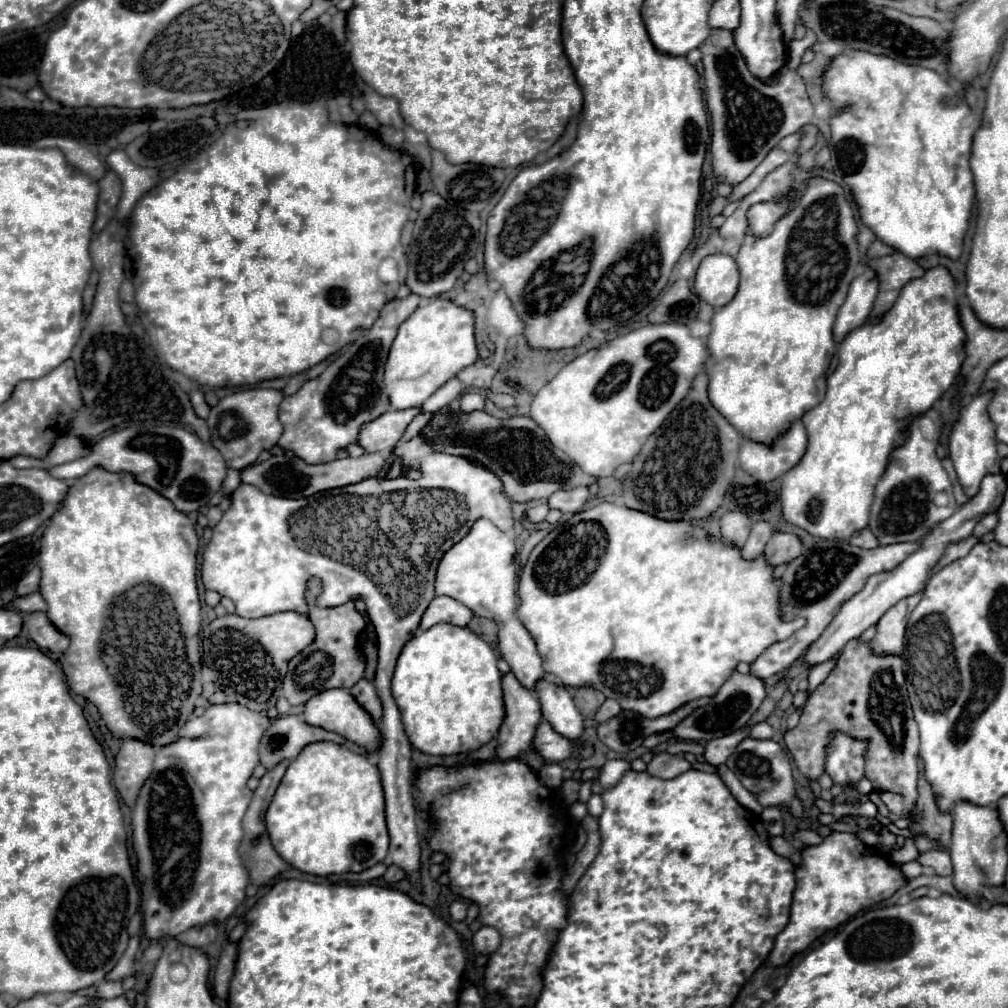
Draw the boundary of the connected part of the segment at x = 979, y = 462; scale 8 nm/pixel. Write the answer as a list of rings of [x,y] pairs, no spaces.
[[[983,392],[983,394],[973,396],[969,404],[961,406],[959,418],[949,434],[949,458],[953,460],[957,480],[963,486],[967,498],[973,498],[979,492],[983,472],[989,472],[989,468],[999,468],[995,424],[991,422],[991,418],[987,414],[987,404],[991,398],[993,398],[993,392]]]

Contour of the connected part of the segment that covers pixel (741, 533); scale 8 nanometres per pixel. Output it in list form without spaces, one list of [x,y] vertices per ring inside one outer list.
[[[727,512],[725,516],[721,516],[719,524],[721,524],[721,538],[733,544],[735,548],[741,548],[745,544],[753,526],[751,518],[743,512]]]

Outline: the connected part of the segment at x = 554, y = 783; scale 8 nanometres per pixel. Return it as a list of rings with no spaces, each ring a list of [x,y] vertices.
[[[545,764],[541,770],[539,770],[539,780],[547,786],[547,788],[559,788],[559,784],[563,782],[563,776],[561,776],[561,766],[559,764]]]

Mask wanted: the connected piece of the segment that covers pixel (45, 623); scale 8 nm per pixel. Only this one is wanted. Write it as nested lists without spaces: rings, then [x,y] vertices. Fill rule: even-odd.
[[[33,612],[29,616],[29,636],[39,648],[55,652],[55,654],[65,652],[69,646],[69,638],[57,628],[53,628],[45,612]]]

